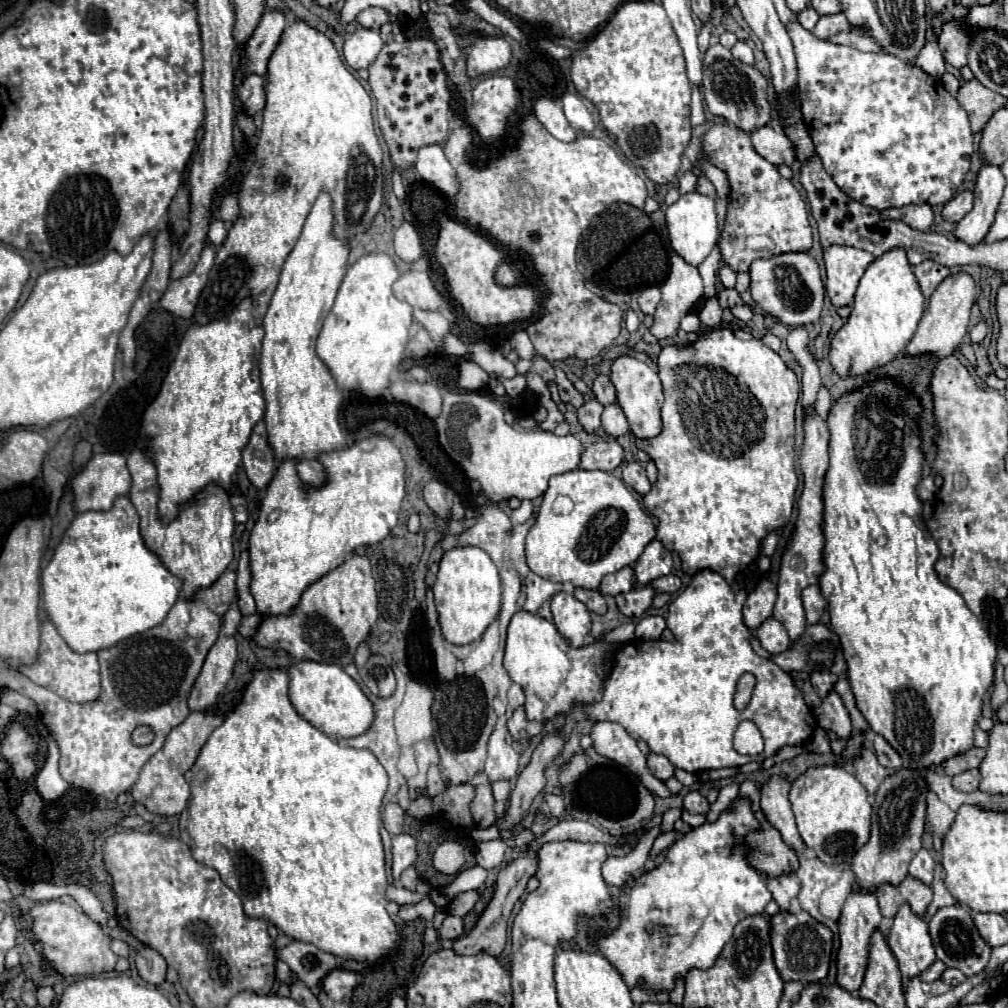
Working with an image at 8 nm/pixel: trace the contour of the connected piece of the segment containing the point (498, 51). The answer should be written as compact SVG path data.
M477 38L473 48L467 50L467 74L481 76L497 72L509 64L511 48L503 38Z

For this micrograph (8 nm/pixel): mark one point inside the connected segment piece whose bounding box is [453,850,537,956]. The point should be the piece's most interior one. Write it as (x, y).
(489, 934)

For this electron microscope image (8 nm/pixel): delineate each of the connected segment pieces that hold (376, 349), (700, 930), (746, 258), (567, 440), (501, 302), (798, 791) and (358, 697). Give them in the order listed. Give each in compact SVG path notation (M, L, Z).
M371 227L363 233L360 237L358 245L354 245L349 254L349 264L353 264L349 270L347 270L347 274L345 274L345 278L343 278L343 282L341 282L341 288L339 288L339 292L337 292L337 298L335 298L335 304L333 304L333 308L331 308L331 312L329 312L329 316L325 318L325 322L323 322L323 328L321 328L321 332L319 332L319 338L317 338L317 354L319 354L319 358L327 364L327 368L331 370L331 374L333 374L333 378L337 380L337 384L339 384L339 388L341 390L347 390L347 392L361 392L363 396L367 396L367 398L377 398L377 396L381 396L385 390L387 390L387 386L389 386L389 382L391 382L391 374L399 368L399 364L401 364L401 358L403 358L403 352L405 352L405 346L407 346L407 340L409 340L409 328L411 328L411 322L413 322L413 313L416 316L416 320L422 320L422 323L425 323L425 328L430 334L432 340L435 344L435 350L438 351L438 348L441 347L443 343L443 338L446 334L450 332L450 325L452 321L452 317L443 317L441 314L436 312L424 311L421 309L413 309L407 302L401 302L401 300L397 300L395 296L393 296L393 282L399 278L399 270L397 270L397 266L395 266L395 262L393 262L393 258L391 256L387 256L387 254L365 254L365 250L363 250L363 240L365 240L365 234L371 230Z
M737 798L727 810L721 812L715 822L693 828L689 834L676 840L668 848L669 852L659 866L635 880L629 880L623 886L619 896L619 926L611 934L591 936L591 940L599 952L619 970L629 988L641 986L643 990L653 990L657 994L673 992L675 982L685 978L689 970L707 970L713 966L717 954L721 954L725 942L729 942L733 928L737 922L741 922L741 918L765 912L765 906L773 900L773 896L767 890L765 876L749 866L749 846L745 846L743 840L749 832L757 830L761 830L761 824L751 810L751 800Z
M713 124L703 136L701 150L709 150L707 160L723 170L731 184L725 224L717 240L723 264L733 272L749 272L751 262L757 258L811 250L809 214L799 190L779 174L777 166L753 150L749 134L731 124Z
M445 392L443 394L443 412L435 420L437 432L439 432L439 442L443 450L465 470L465 474L471 480L477 480L481 484L481 490L485 498L491 502L501 502L509 500L511 496L519 500L533 500L545 494L547 490L547 480L555 474L571 472L579 468L581 454L583 454L583 444L575 434L567 436L557 436L553 432L545 430L513 430L505 420L503 420L503 406L489 396L481 396L477 392Z
M445 218L441 224L435 258L443 266L449 290L453 298L463 306L465 314L483 326L507 324L515 320L527 320L537 310L537 292L533 286L499 286L493 278L495 268L505 260L505 252L501 252L489 238L485 238L475 228Z
M817 766L803 772L789 792L791 808L797 820L799 834L817 858L825 864L847 864L851 856L865 846L871 830L871 804L869 794L857 778L841 766Z
M299 662L289 668L289 698L295 710L311 722L323 734L339 740L339 738L353 738L365 734L375 718L373 702L363 694L359 684L335 664L319 664L319 662Z

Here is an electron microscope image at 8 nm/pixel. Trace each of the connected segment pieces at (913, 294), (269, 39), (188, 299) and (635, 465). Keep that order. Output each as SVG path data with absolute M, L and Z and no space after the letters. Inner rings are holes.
M901 248L885 252L863 274L849 320L837 330L829 348L829 362L839 378L869 374L905 350L923 314L923 294Z
M279 8L267 10L263 14L261 24L257 26L255 34L249 38L245 46L245 56L243 56L243 66L241 66L245 74L259 74L265 78L267 60L273 54L279 42L279 36L285 30L285 24L287 24L287 16Z
M207 244L193 272L187 274L185 278L177 278L169 282L169 288L161 298L161 308L189 320L195 314L197 298L207 284L207 274L213 266L213 258L215 258L215 246Z
M627 462L623 466L623 482L641 496L651 490L651 484L647 480L647 474L641 462Z

